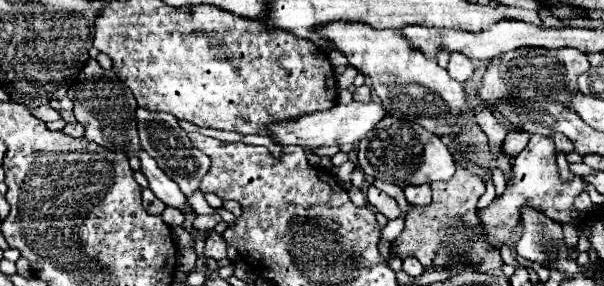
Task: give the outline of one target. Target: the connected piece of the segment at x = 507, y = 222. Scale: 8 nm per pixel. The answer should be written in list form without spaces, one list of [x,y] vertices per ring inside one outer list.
[[[532,135],[526,149],[516,155],[512,161],[512,177],[506,183],[506,189],[500,197],[496,197],[486,209],[478,209],[478,217],[484,229],[484,235],[488,237],[488,243],[494,249],[500,249],[504,243],[512,247],[512,235],[516,233],[522,217],[522,205],[528,203],[532,209],[542,211],[546,217],[558,221],[558,223],[580,223],[580,213],[574,211],[572,201],[578,193],[584,191],[582,179],[574,177],[570,183],[562,183],[558,177],[556,167],[556,151],[552,139],[544,135]]]

